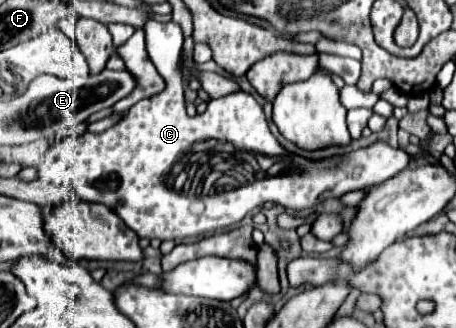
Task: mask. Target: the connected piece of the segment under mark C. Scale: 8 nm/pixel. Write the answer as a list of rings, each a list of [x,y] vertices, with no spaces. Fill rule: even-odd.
[[[147,21],[145,43],[147,43],[147,53],[153,59],[153,65],[167,83],[165,91],[133,105],[115,127],[107,129],[101,135],[85,133],[81,137],[65,137],[63,141],[55,143],[39,163],[39,179],[47,179],[49,183],[75,189],[75,193],[83,201],[103,203],[111,207],[125,221],[125,225],[131,227],[139,237],[161,239],[161,241],[195,237],[205,231],[215,231],[233,225],[241,221],[249,211],[261,207],[267,201],[295,211],[309,209],[327,197],[341,197],[355,189],[379,185],[409,165],[409,155],[403,149],[393,149],[381,141],[373,143],[371,147],[351,151],[343,157],[331,157],[323,161],[309,161],[299,155],[291,155],[271,135],[261,105],[245,91],[221,99],[211,99],[203,115],[189,117],[185,113],[181,71],[177,69],[177,61],[183,47],[181,27],[175,25],[173,21],[169,23]],[[259,155],[271,157],[273,163],[277,165],[277,167],[273,165],[275,171],[265,173],[263,177],[241,185],[241,175],[243,175],[241,163],[257,163],[261,161]],[[113,175],[119,179],[119,187],[109,191],[105,185],[107,179],[111,179]]]

